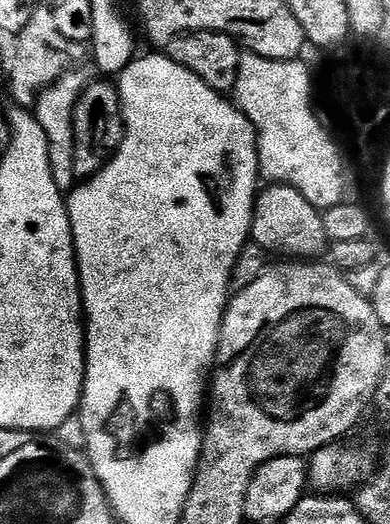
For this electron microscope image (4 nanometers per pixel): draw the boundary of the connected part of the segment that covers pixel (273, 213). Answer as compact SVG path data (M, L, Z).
M271 185L258 194L250 240L268 254L280 253L283 259L319 259L329 249L323 213L314 209L305 195L288 185Z

